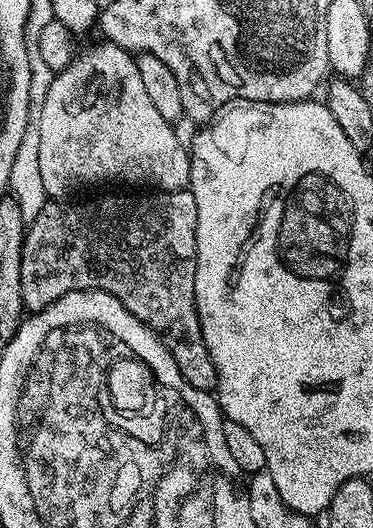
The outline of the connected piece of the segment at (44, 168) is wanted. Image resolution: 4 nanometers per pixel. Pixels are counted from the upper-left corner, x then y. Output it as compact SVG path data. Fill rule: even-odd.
M106 41L100 47L91 47L88 51L80 50L71 63L63 71L58 72L49 82L49 94L45 96L45 105L41 109L41 181L45 181L45 193L55 201L63 201L78 183L148 183L148 188L159 191L177 191L186 188L191 182L191 157L185 143L179 140L170 120L161 117L145 93L145 84L141 81L141 73L135 64L136 56L121 47Z

